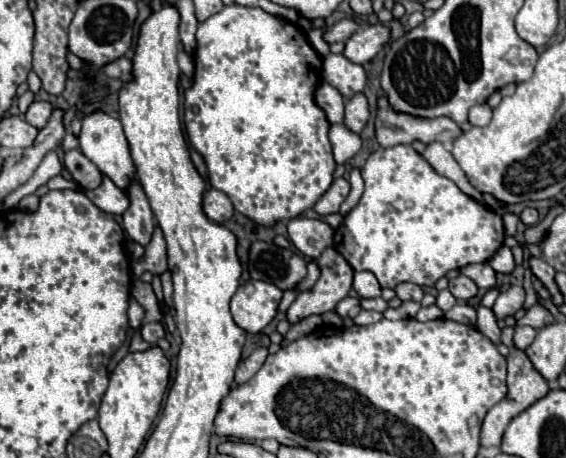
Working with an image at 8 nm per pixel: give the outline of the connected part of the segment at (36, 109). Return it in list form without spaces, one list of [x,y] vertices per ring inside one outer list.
[[[35,100],[35,102],[29,106],[29,110],[25,112],[25,120],[27,120],[31,126],[35,126],[35,128],[43,128],[43,126],[47,124],[51,112],[53,112],[53,106],[51,106],[49,102]]]

